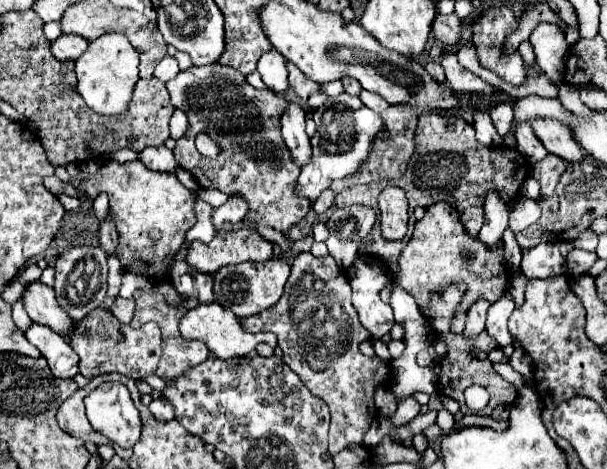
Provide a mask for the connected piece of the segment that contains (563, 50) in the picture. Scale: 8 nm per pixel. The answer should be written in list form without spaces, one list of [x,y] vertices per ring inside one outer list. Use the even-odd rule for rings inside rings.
[[[542,22],[534,28],[530,34],[530,44],[534,46],[536,62],[542,68],[542,72],[554,82],[556,86],[562,86],[562,74],[564,74],[564,62],[570,54],[570,46],[564,38],[564,30],[560,24],[548,24]]]

